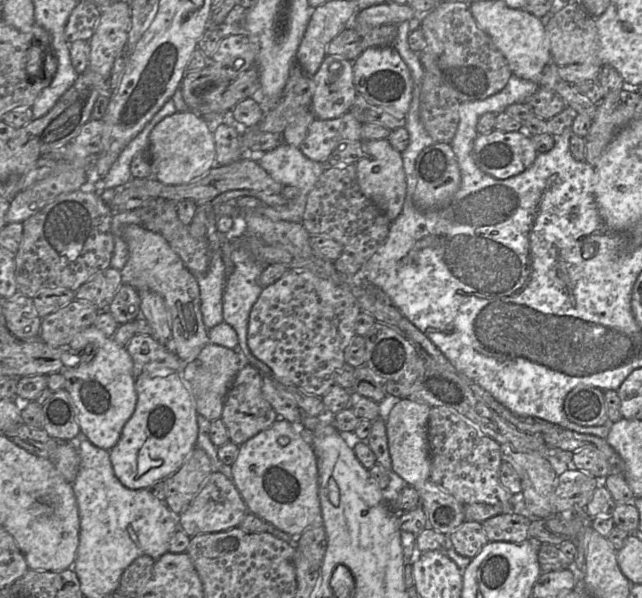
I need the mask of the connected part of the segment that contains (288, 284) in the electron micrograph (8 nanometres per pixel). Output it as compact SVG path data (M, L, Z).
M289 269L279 280L263 288L254 304L248 346L257 359L271 368L278 381L322 396L335 384L336 371L346 363L344 352L356 335L355 323L361 311L347 288L310 270Z

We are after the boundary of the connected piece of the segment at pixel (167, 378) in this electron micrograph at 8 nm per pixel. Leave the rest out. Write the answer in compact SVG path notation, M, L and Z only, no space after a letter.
M173 370L143 373L135 381L137 405L131 418L124 425L117 444L109 451L114 473L129 489L150 489L158 481L165 480L183 465L197 447L199 426L198 412L192 395L182 376Z

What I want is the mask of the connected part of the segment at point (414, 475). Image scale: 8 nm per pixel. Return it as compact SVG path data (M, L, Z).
M403 398L397 402L386 421L392 471L400 476L408 486L423 485L430 480L431 459L428 439L428 425L431 407L427 404Z

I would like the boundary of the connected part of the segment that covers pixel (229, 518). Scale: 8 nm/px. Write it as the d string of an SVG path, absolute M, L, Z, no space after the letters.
M213 471L188 509L177 516L179 529L188 536L195 537L238 527L247 513L248 507L232 479L221 472Z

